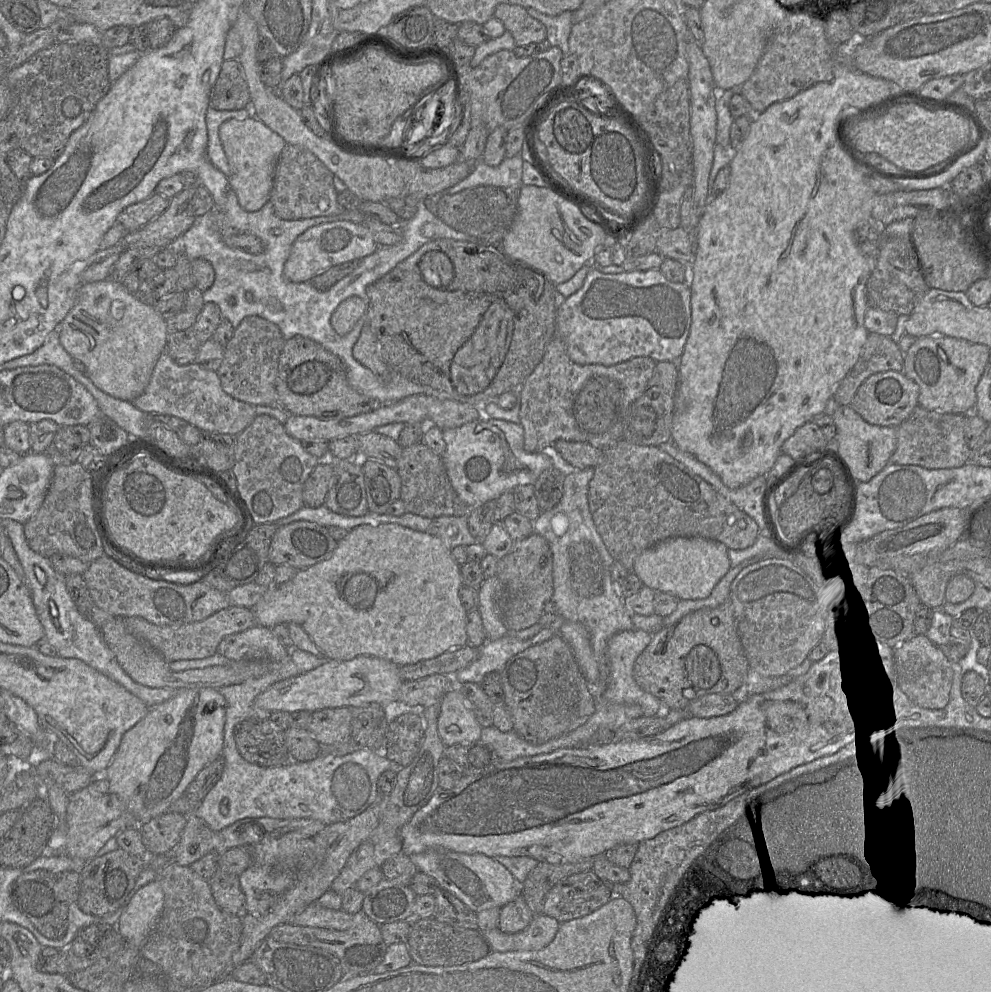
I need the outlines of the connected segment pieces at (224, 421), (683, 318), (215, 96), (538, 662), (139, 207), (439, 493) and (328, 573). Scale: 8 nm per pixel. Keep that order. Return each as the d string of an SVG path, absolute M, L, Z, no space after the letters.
M165 350L159 357L144 392L133 402L147 414L164 414L185 420L204 434L239 435L259 415L255 406L228 395L221 387L216 372L199 364L178 365Z
M590 269L582 287L557 308L556 336L565 345L570 359L580 365L612 366L635 357L649 357L656 363L677 362L687 342L692 322L689 283L667 280L660 269L603 273Z
M235 59L224 60L211 90L210 106L219 111L245 109L250 93L243 67Z
M556 634L511 657L499 671L504 705L513 719L513 731L531 744L543 744L571 732L592 716L595 693L586 681L569 644Z
M154 192L145 200L126 207L116 222L128 232L135 232L162 214L169 206L170 199Z
M423 443L403 448L396 467L401 478L400 499L407 512L426 518L440 516L466 516L471 510L454 490L442 461L430 447Z
M382 523L378 526L363 524L350 530L345 538L338 541L336 548L327 559L308 568L298 570L293 578L281 585L276 585L274 581L274 585L269 587L265 596L251 610L256 625L267 628L272 628L277 624L296 623L300 625L317 647L321 649L324 657L328 659L347 661L357 656L370 655L388 660L398 666L404 666L435 658L451 649L468 644L466 633L467 611L464 609L459 596L460 588L463 585L460 566L454 561L451 551L439 538L396 523Z

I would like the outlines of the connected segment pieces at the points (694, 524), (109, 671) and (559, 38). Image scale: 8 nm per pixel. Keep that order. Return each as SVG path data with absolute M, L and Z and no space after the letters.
M625 439L604 450L604 458L594 468L589 486L589 507L596 528L609 553L633 571L636 558L645 550L673 537L702 537L742 550L753 545L760 534L756 522L728 501L710 484L656 446L643 446Z
M3 520L6 533L13 545L26 577L37 616L44 628L45 638L56 649L57 657L79 659L101 674L123 686L142 700L148 707L161 704L173 698L178 692L174 688L153 688L135 682L117 663L114 654L107 647L97 627L77 609L70 597L65 576L55 571L49 558L34 552L28 545L23 524L15 520Z
M526 9L527 13L546 28L546 40L550 46L558 47L564 55L570 55L568 39L572 26L572 12L564 11L557 16L548 16L535 9Z

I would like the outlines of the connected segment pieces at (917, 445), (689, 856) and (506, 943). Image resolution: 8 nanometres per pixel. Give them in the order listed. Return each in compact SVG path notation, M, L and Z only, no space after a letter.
M919 405L897 427L897 447L889 463L917 465L926 469L951 469L967 464L972 450L965 439L967 415L926 410Z
M762 785L749 789L716 809L702 812L680 826L637 844L636 854L628 868L629 880L622 885L611 885L614 894L631 904L636 916L632 936L633 970L640 969L645 953L662 922L663 909L683 873L721 833L735 824L771 790L773 789L764 790Z
M544 913L533 916L529 925L520 932L509 934L494 928L481 932L491 951L538 950L555 937L560 922Z

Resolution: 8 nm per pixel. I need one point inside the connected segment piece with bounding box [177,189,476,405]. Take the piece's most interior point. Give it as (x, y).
(245, 285)

